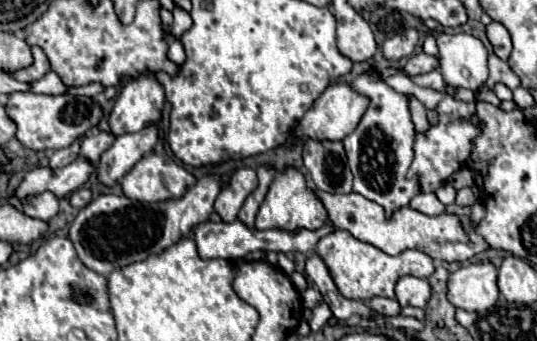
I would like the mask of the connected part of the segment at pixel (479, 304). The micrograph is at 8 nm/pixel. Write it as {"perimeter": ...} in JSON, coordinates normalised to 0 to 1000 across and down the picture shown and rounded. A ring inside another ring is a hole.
{"perimeter":[[[877,771],[836,806],[832,877],[866,912],[907,912],[929,871],[926,783],[918,771]]]}

